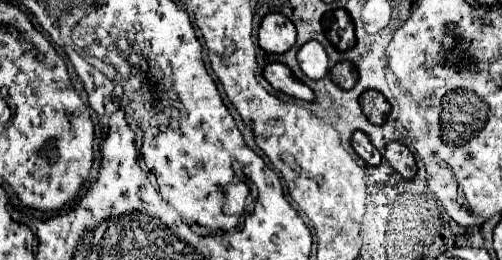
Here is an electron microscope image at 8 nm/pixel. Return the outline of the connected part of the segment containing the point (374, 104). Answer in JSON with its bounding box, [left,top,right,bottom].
[360,91,390,123]

